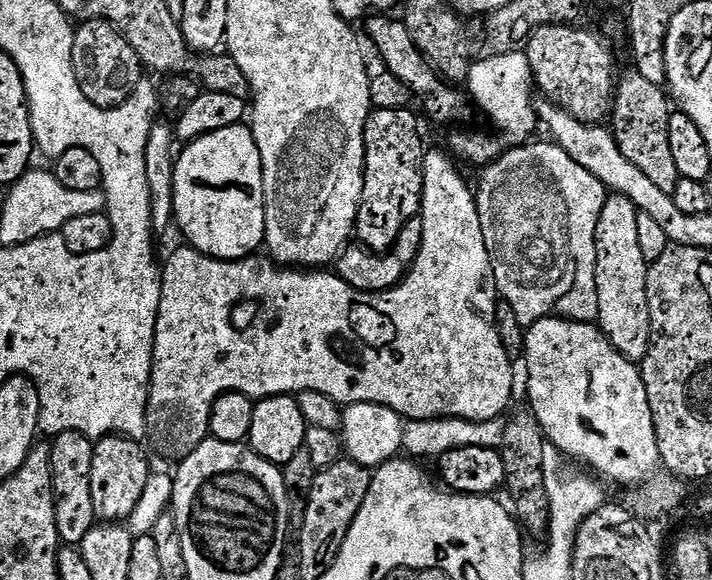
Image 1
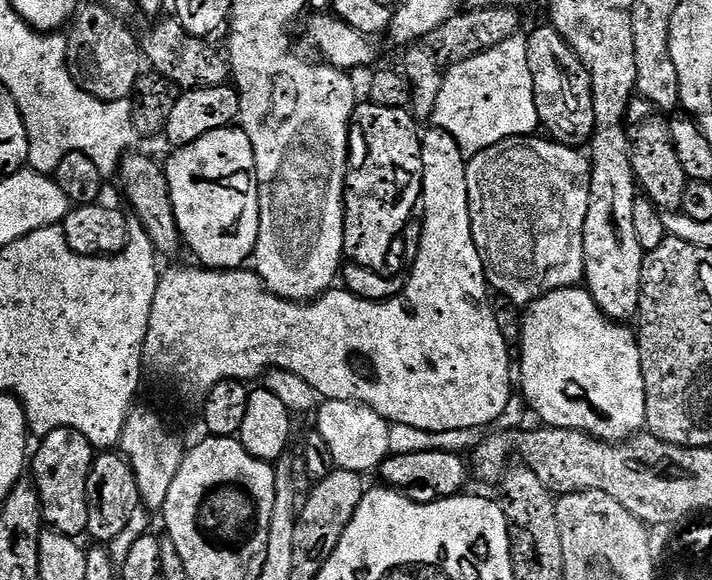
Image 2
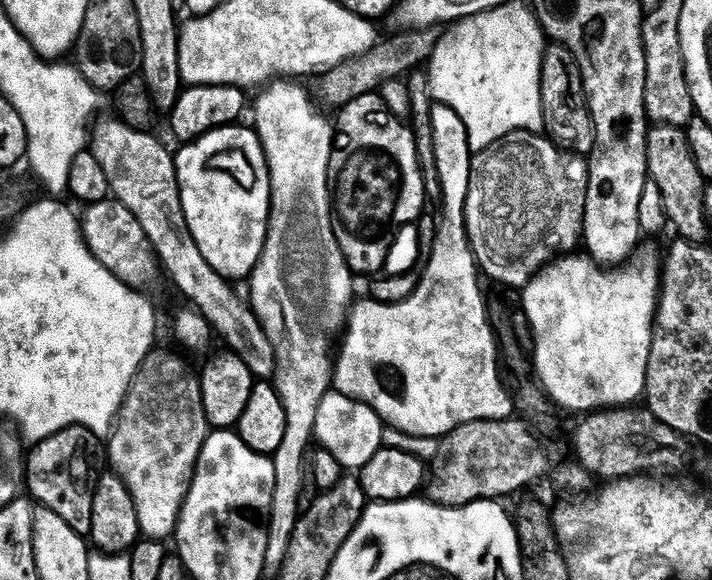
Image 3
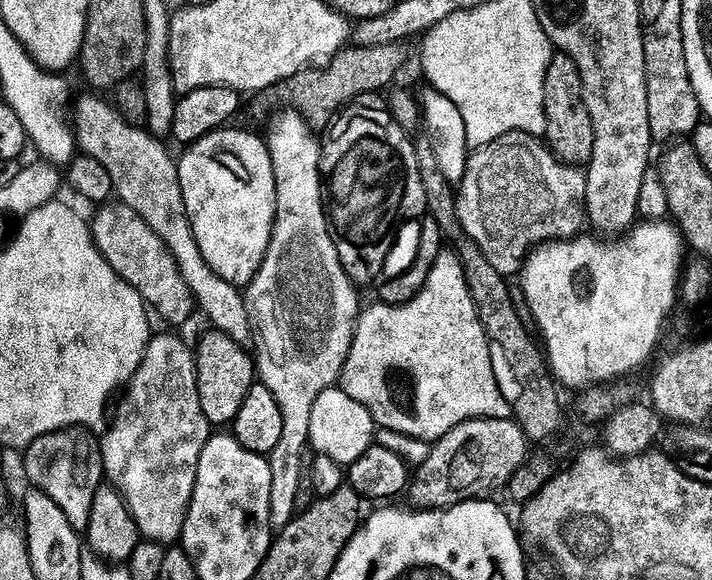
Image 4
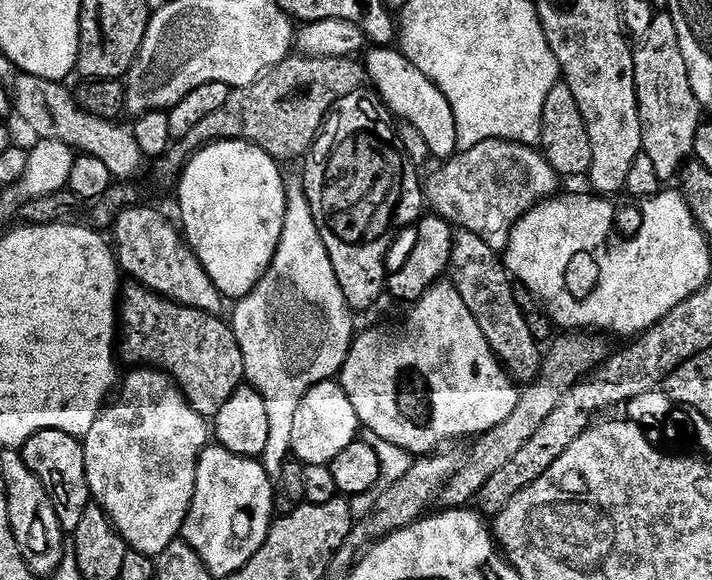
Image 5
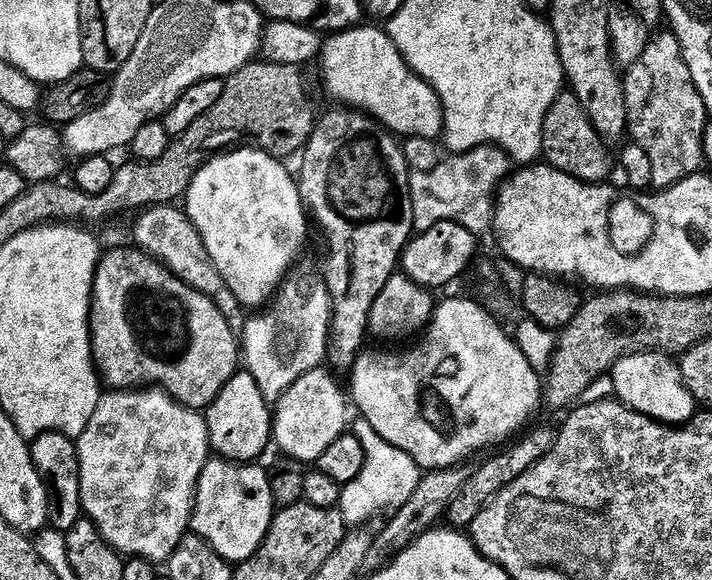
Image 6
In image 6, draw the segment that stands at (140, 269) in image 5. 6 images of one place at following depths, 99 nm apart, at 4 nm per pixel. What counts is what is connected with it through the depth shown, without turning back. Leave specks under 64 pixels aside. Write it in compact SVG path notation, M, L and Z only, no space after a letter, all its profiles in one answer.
M162 204L141 211L136 218L135 247L147 252L161 264L167 264L178 278L182 278L182 282L194 286L194 290L209 296L218 306L218 310L222 310L232 328L243 329L246 319L245 309L238 302L238 298L234 298L230 286L226 286L226 278L222 278L222 274L216 272L216 268L208 259L208 252L204 249L200 235L196 233L196 227L188 219L187 211L180 206Z

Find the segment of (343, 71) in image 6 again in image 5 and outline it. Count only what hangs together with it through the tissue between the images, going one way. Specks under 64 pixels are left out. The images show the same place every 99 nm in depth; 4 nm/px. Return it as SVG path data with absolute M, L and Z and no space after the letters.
M376 46L371 50L373 52L369 51L363 57L362 63L367 79L384 99L385 106L394 115L401 116L399 119L403 123L418 126L418 131L422 133L422 138L426 138L435 159L440 159L440 162L451 160L458 152L458 130L454 122L454 110L450 110L450 102L442 90L438 90L438 86L434 86L434 82L430 82L430 78L426 78L426 74L422 74L422 70L418 70L418 66L411 64L408 57L395 47Z

